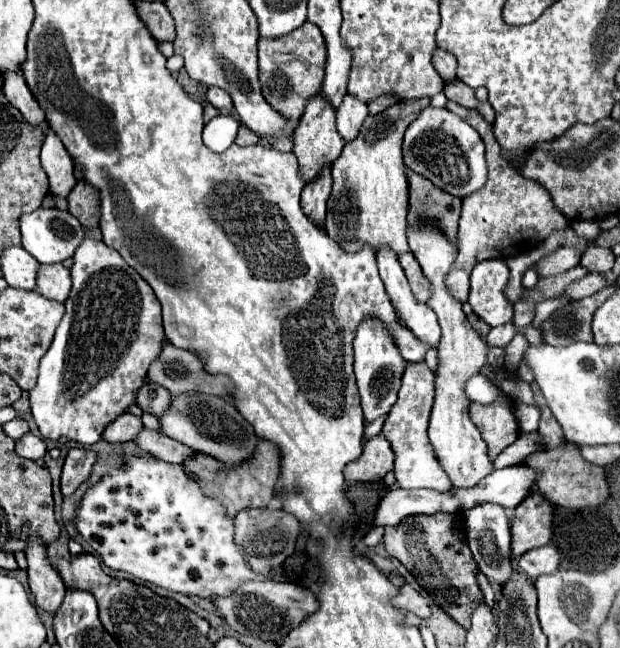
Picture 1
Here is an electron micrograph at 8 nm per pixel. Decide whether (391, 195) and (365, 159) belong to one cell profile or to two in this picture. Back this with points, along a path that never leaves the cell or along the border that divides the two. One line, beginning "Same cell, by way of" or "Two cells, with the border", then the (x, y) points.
Same cell, by way of (383, 176)

